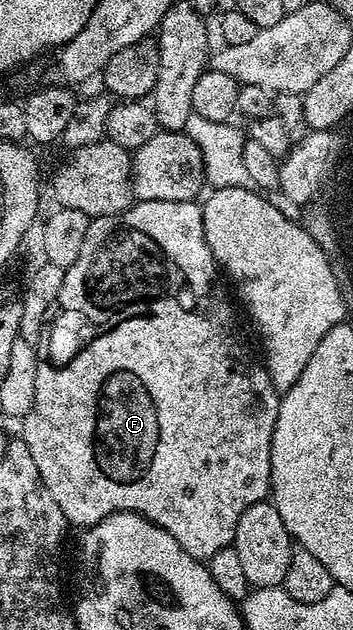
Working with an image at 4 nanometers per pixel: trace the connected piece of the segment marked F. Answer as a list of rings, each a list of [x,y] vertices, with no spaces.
[[[144,200],[132,203],[126,212],[118,216],[100,216],[92,219],[89,230],[85,234],[85,242],[81,246],[81,254],[77,254],[77,262],[66,269],[66,283],[59,292],[58,303],[73,315],[79,316],[83,308],[87,308],[88,325],[97,326],[101,322],[115,322],[115,332],[107,332],[107,336],[99,333],[99,340],[71,364],[71,368],[63,368],[63,372],[37,372],[35,397],[33,406],[22,417],[23,433],[21,439],[27,445],[29,454],[33,454],[33,462],[37,462],[37,470],[49,490],[53,494],[53,502],[61,506],[68,525],[83,524],[90,526],[98,520],[110,516],[112,512],[136,512],[146,520],[152,520],[161,526],[185,549],[194,560],[208,561],[217,550],[234,545],[237,522],[249,506],[264,503],[271,491],[271,443],[273,430],[277,426],[280,393],[271,381],[264,361],[251,353],[243,332],[239,329],[239,320],[235,317],[235,308],[219,281],[221,269],[215,259],[213,250],[205,238],[203,225],[203,209],[195,200],[181,202],[157,202]]]

